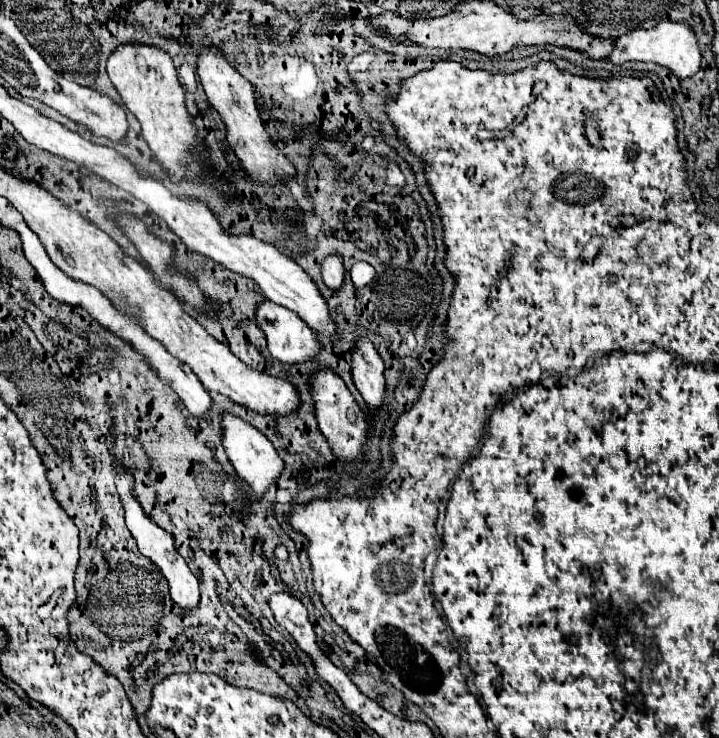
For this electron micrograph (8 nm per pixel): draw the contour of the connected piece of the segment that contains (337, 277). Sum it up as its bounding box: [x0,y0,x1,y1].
[322,255,344,289]

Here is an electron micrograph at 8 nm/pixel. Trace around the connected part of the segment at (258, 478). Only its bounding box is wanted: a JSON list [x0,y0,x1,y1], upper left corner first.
[224,415,284,501]

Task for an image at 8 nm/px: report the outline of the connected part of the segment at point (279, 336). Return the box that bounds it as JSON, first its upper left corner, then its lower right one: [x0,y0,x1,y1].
[256,301,322,365]

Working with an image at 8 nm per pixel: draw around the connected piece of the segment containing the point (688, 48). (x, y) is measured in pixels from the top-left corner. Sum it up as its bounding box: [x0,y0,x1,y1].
[608,21,702,79]

